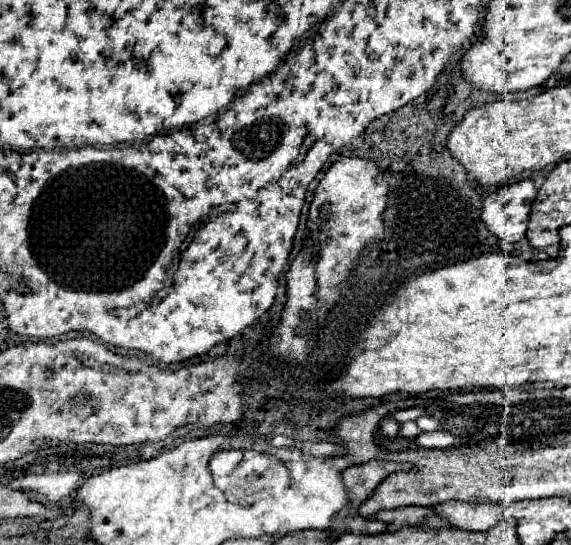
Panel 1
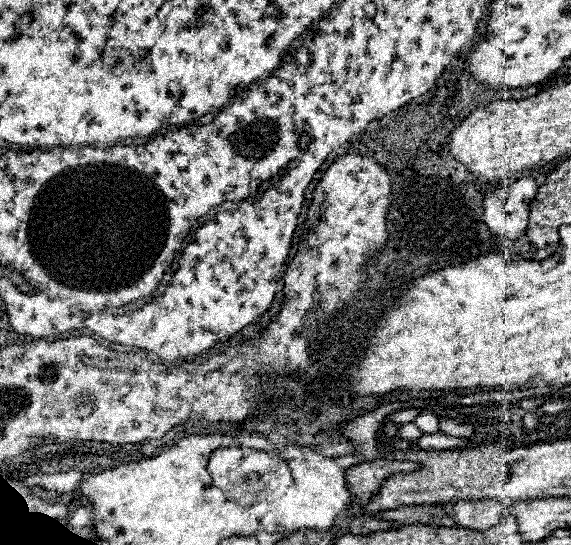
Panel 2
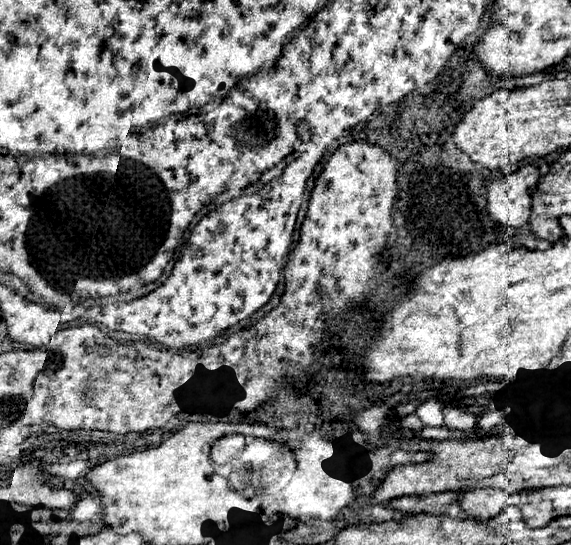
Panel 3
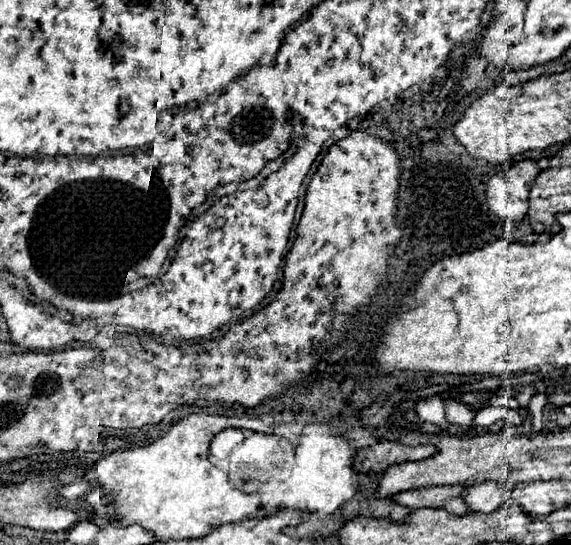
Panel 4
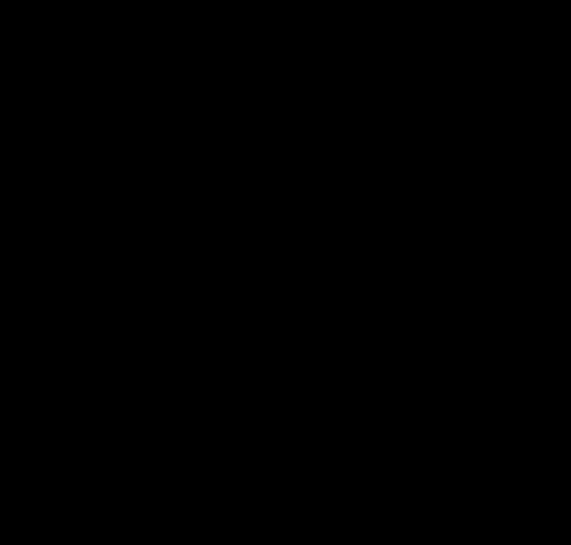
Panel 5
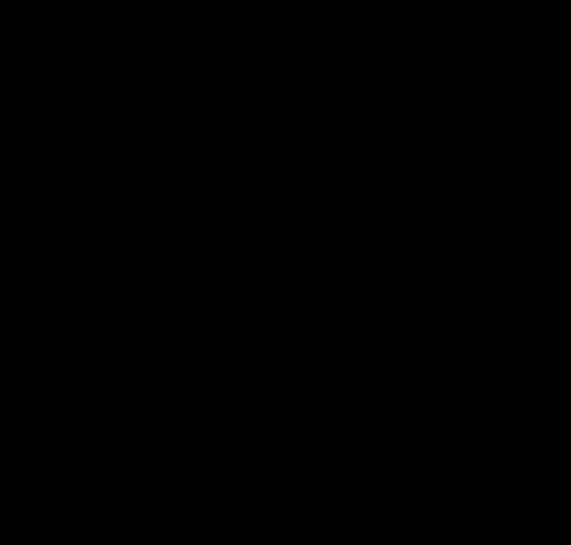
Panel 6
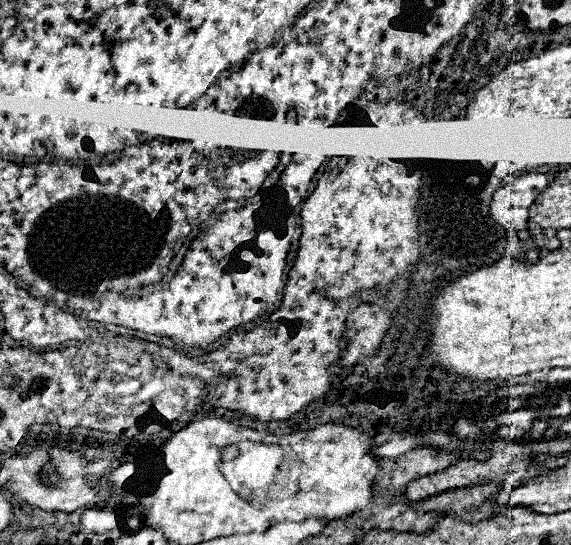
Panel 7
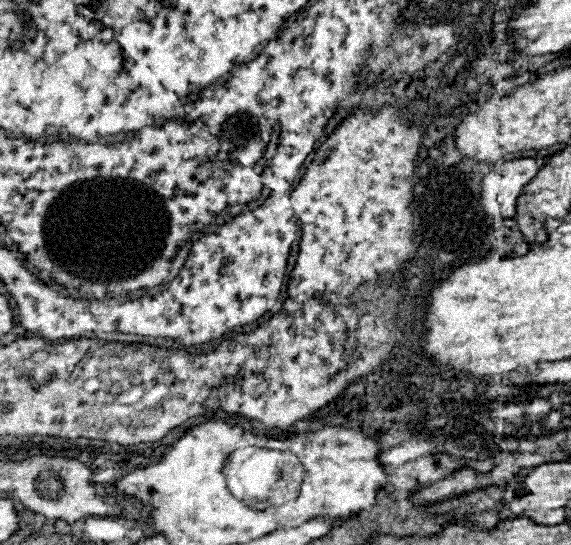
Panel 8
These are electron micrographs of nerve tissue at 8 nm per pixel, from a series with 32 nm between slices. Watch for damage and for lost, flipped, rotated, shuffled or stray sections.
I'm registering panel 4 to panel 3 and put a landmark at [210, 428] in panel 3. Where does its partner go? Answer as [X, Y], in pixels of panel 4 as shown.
[209, 423]

